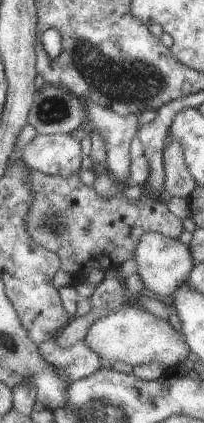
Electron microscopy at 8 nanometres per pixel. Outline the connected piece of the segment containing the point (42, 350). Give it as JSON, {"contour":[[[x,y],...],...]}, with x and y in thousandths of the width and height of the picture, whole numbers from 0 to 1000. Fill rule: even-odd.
{"contour":[[[245,801],[176,816],[186,839],[275,872],[314,870],[333,901],[368,901],[461,882],[490,870],[490,856],[466,832],[392,804],[353,818],[294,823]]]}

